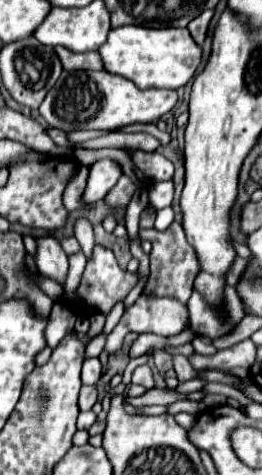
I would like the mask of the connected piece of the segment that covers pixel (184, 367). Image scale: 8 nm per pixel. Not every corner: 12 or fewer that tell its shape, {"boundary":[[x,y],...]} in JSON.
{"boundary":[[173,356],[179,382],[197,378],[185,356]]}

